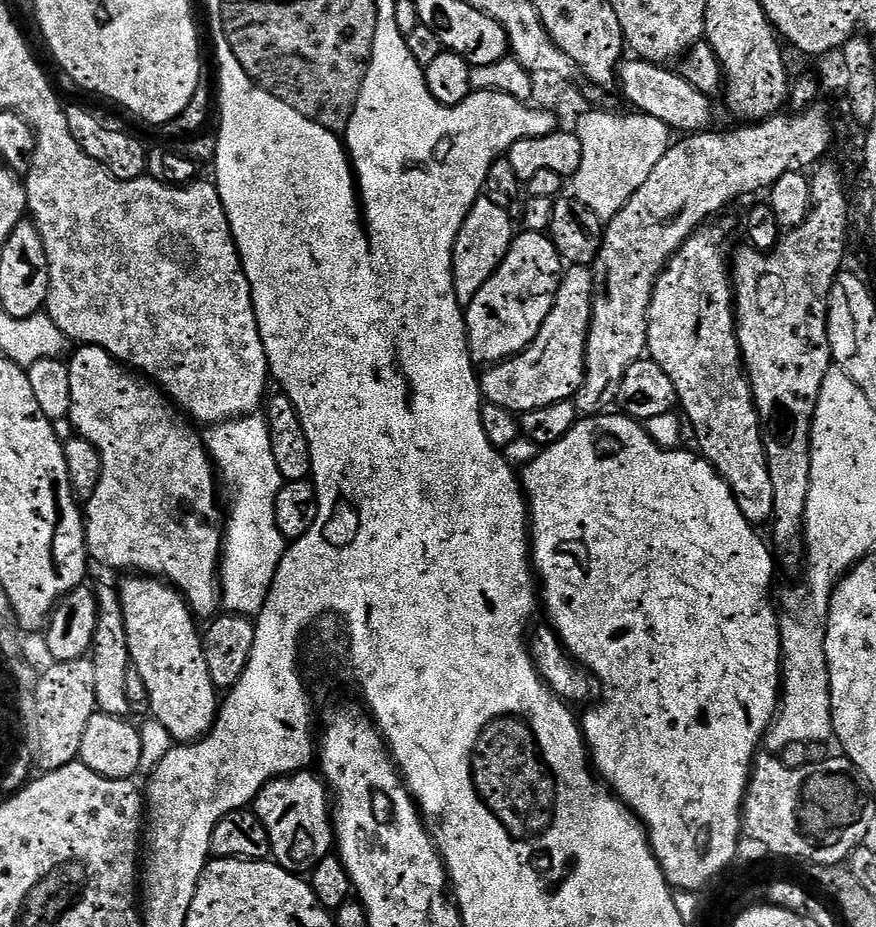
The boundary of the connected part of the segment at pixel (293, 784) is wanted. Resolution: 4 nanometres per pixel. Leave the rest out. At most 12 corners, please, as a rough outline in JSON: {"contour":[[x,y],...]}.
{"contour":[[300,770],[254,796],[271,859],[311,873],[334,848],[329,789]]}

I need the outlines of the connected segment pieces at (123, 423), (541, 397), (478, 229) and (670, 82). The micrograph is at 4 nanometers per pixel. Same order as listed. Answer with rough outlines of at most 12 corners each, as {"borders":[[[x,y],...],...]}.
{"borders":[[[106,350],[67,361],[100,452],[89,557],[218,608],[205,441]],[[560,277],[534,342],[479,377],[483,399],[513,414],[572,400],[596,281]],[[474,202],[452,251],[462,306],[486,286],[512,245],[513,217]],[[628,58],[618,88],[673,133],[713,127],[713,97],[679,71]]]}

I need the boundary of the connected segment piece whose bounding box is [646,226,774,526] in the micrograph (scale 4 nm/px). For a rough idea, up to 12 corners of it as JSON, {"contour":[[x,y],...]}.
{"contour":[[692,233],[647,355],[753,525],[772,516],[724,236]]}

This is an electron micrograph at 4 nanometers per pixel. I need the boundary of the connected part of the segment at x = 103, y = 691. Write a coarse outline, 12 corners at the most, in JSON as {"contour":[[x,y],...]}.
{"contour":[[96,588],[90,659],[96,707],[127,717],[133,671],[120,593]]}

